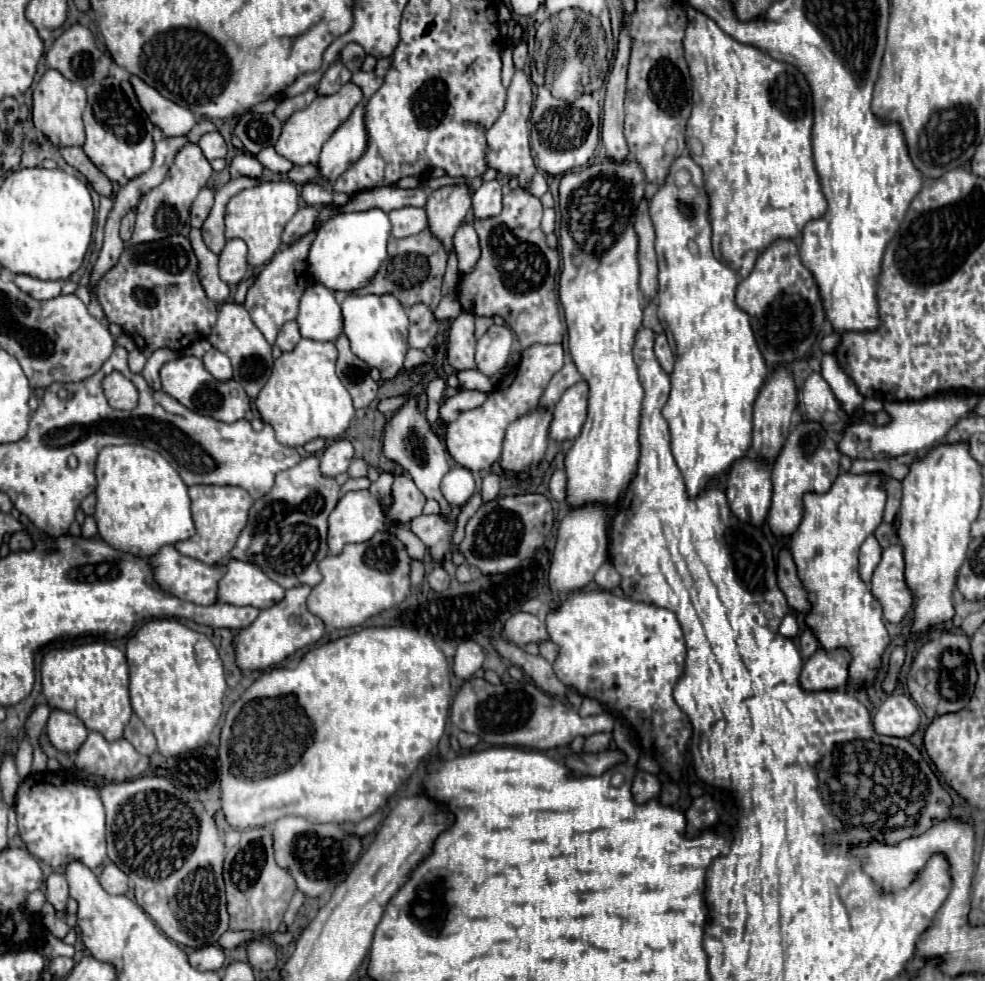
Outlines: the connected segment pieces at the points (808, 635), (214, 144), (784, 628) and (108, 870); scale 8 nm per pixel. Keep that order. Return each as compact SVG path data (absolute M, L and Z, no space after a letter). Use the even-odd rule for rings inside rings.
M805 628L803 634L801 634L801 638L799 638L799 652L801 652L801 658L807 660L809 656L813 656L813 654L817 652L817 648L819 648L819 642L815 640L813 632L811 632L809 628Z
M207 132L199 138L199 148L203 150L207 160L225 158L227 156L227 144L219 132Z
M787 614L787 616L783 618L781 626L779 626L779 632L781 632L781 636L787 636L787 638L791 638L791 636L795 636L795 634L797 634L797 630L799 630L799 626L797 626L797 620L795 620L795 616L793 616L793 614Z
M113 862L107 864L99 876L101 886L109 892L109 894L125 894L129 890L129 878L123 870L119 870Z

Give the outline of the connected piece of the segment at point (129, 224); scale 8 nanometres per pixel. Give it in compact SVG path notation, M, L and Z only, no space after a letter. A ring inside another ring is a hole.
M131 210L131 212L127 212L125 216L123 216L123 220L121 220L121 238L127 242L129 240L129 236L131 236L131 232L133 232L133 224L135 224L135 212Z

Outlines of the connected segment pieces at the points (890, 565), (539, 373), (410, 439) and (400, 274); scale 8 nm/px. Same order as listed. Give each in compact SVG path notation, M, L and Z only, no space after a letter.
M899 544L883 550L883 558L873 572L871 594L883 608L889 622L901 622L913 606L913 596L905 584L903 548Z
M533 344L525 348L521 352L519 364L505 380L501 380L501 384L491 392L489 400L485 400L481 408L461 412L461 416L447 426L445 444L455 462L459 462L463 468L471 472L487 472L491 464L497 462L501 456L501 444L507 426L525 412L531 412L539 404L545 386L549 384L551 376L561 370L561 366L563 366L561 344Z
M407 396L405 402L387 420L385 438L383 438L383 454L391 462L399 464L405 470L405 474L409 474L413 478L415 486L427 498L435 498L441 504L441 514L439 516L447 520L449 514L451 514L451 508L449 508L447 500L441 496L441 490L439 490L439 484L441 484L443 476L449 472L447 450L445 450L445 444L441 442L441 438L433 432L431 424L427 422L425 412L419 408L419 398L417 396Z
M429 228L419 232L417 236L407 236L401 240L389 240L389 258L381 266L381 272L377 272L373 284L369 288L361 288L355 294L365 294L365 292L393 292L397 300L405 306L413 306L417 302L425 302L431 308L437 308L441 300L441 278L445 274L447 266L447 252L445 246L439 238L433 236Z

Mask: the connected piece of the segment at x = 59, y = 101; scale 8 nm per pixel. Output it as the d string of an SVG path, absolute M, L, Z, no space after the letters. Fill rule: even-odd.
M47 70L33 90L33 122L55 146L83 146L83 110L87 104L85 88L65 80L57 70Z

